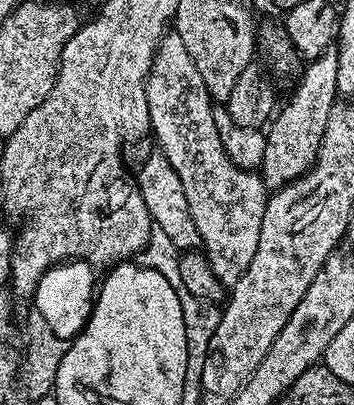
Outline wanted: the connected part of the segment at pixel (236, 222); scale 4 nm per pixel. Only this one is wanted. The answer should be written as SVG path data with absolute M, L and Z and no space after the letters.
M167 33L161 38L157 55L153 58L153 68L149 71L149 78L145 80L145 92L152 138L157 138L156 146L167 157L167 161L171 161L171 169L179 173L179 181L183 181L187 205L191 209L198 238L207 252L215 277L219 277L226 289L231 289L237 284L239 277L247 273L251 257L255 255L255 249L259 245L259 229L263 225L267 198L265 181L256 170L235 165L235 161L227 157L223 141L219 141L215 104L209 98L203 77L199 77L199 69L195 69L195 61L191 61L191 53L187 53L177 34Z

